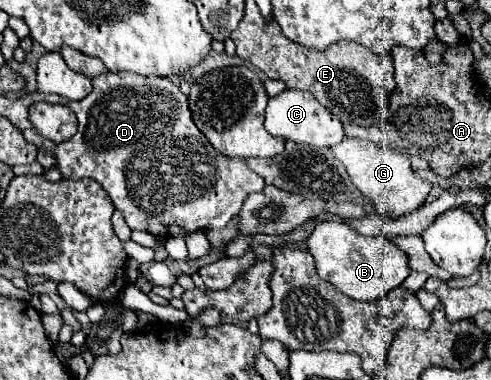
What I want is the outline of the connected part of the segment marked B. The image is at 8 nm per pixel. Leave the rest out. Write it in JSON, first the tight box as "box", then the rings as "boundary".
{"box":[307,222,411,302],"boundary":[[[321,222],[307,240],[307,248],[317,262],[319,278],[331,282],[337,290],[363,302],[377,300],[397,288],[411,272],[409,256],[383,236],[363,236],[349,224]]]}

